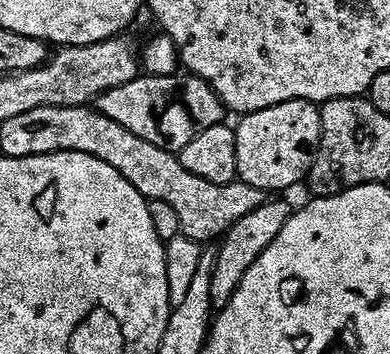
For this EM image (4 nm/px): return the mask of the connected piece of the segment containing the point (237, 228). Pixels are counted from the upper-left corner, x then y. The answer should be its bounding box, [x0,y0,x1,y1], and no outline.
[210,199,292,310]

